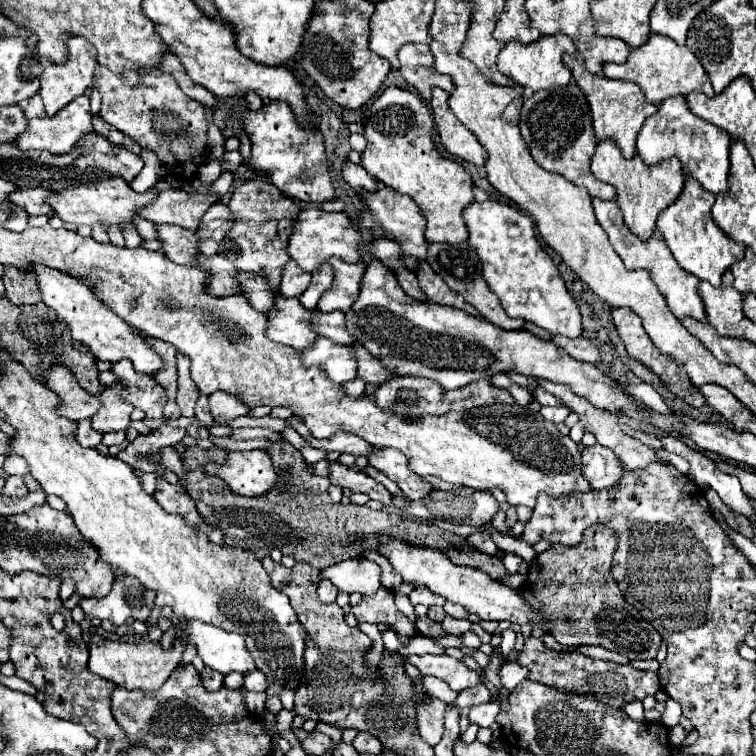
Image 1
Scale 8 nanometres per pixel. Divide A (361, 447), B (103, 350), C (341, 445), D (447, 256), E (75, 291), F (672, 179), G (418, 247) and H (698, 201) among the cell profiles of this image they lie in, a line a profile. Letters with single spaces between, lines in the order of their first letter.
A C
B E
D
F
G
H

